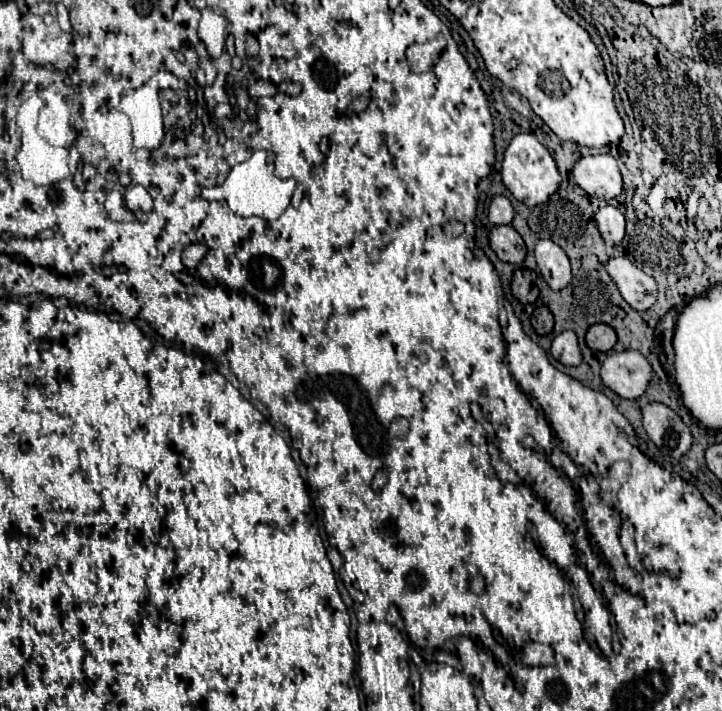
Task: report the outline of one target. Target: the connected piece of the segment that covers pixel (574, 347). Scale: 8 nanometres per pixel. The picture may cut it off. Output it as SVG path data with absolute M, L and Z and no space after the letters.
M566 330L566 332L562 332L554 338L550 352L564 366L578 366L582 362L582 352L580 352L580 346L578 346L578 338L570 330Z

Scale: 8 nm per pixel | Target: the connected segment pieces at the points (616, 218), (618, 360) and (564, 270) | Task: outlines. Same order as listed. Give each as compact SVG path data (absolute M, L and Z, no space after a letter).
M610 204L602 206L596 214L596 222L598 222L598 230L606 244L622 242L622 238L626 234L624 232L624 214L618 208L614 208Z
M624 350L624 352L610 354L602 362L600 376L602 382L608 388L612 388L618 396L634 400L646 392L654 372L648 358L642 352Z
M540 240L536 244L536 262L538 268L544 276L544 280L548 282L548 286L552 290L562 290L568 286L568 282L572 280L572 272L570 272L570 260L566 256L566 252L552 240Z

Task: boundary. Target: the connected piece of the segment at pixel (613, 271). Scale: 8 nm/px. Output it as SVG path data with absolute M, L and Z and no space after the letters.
M614 258L606 266L608 274L616 282L622 298L634 308L634 310L648 310L654 306L658 298L658 286L656 280L648 274L644 274L640 268L636 268L628 258Z

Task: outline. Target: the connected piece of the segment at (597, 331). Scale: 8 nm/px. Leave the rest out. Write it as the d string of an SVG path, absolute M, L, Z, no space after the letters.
M594 324L590 326L588 334L586 334L586 342L592 350L598 350L598 352L608 352L612 350L612 346L616 344L616 330L608 324Z

